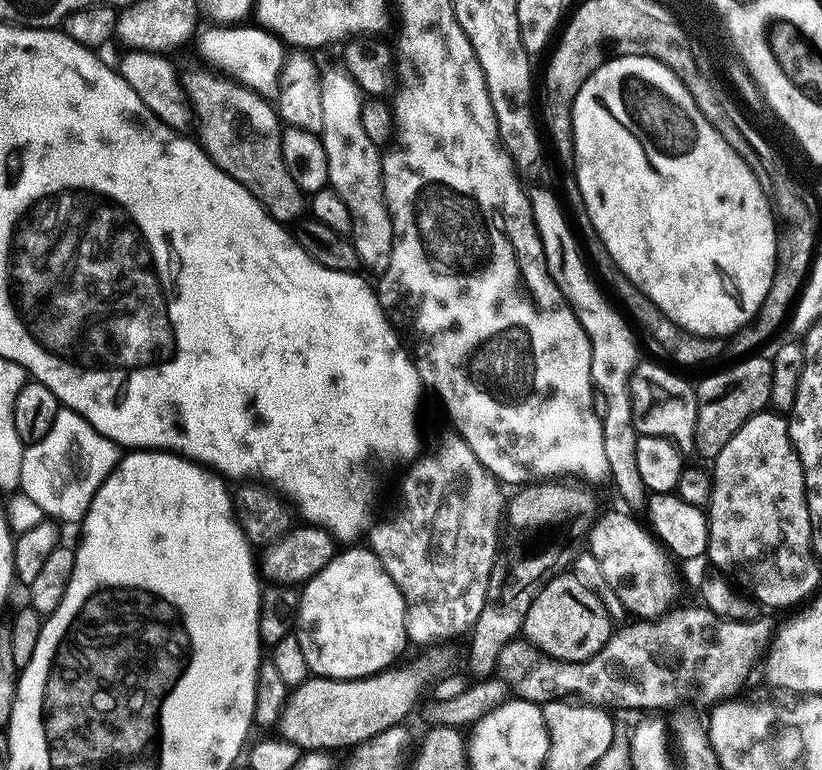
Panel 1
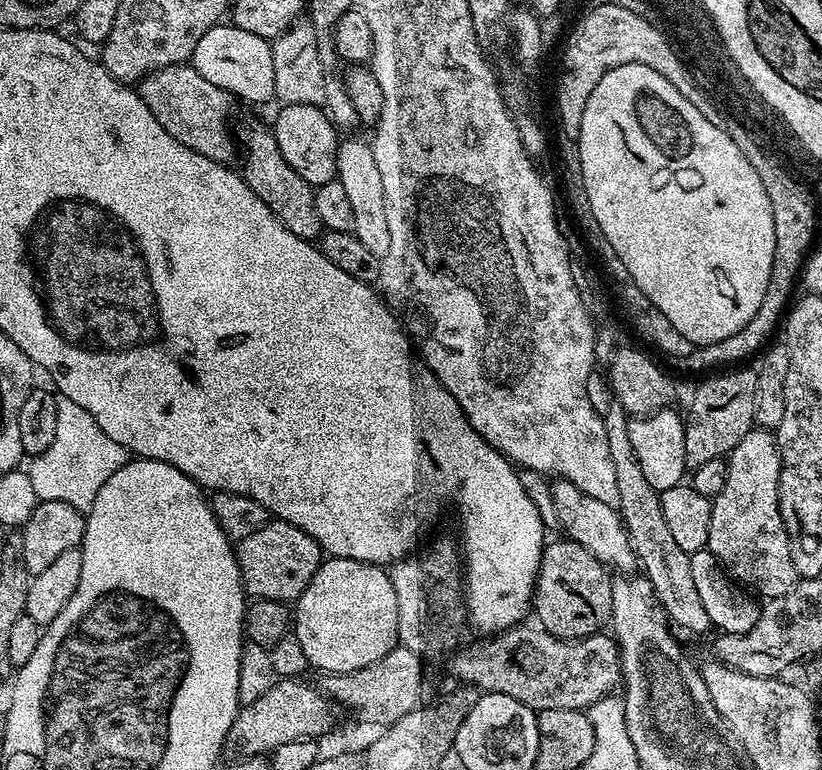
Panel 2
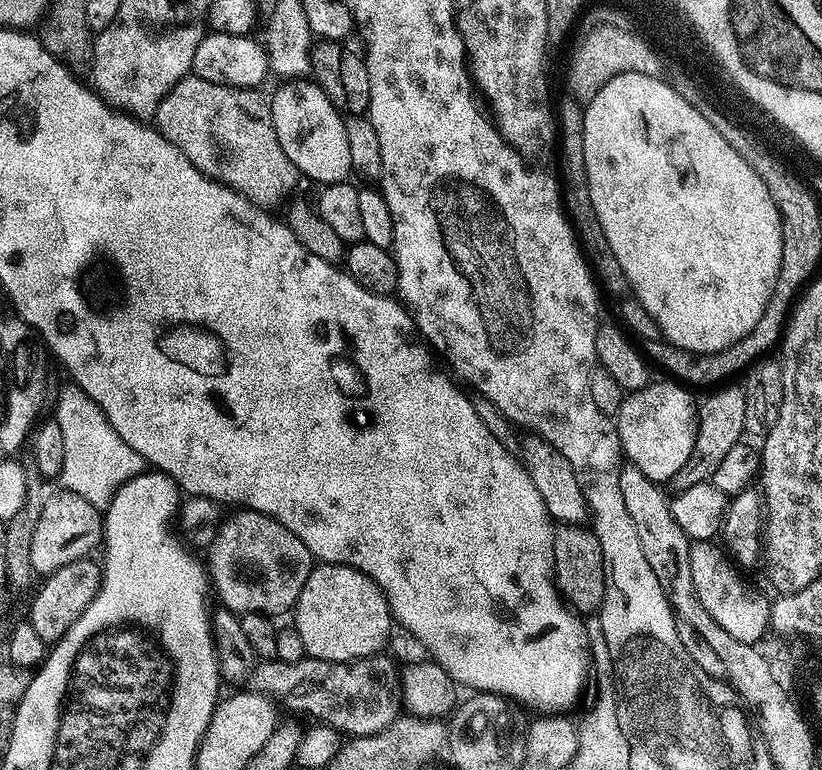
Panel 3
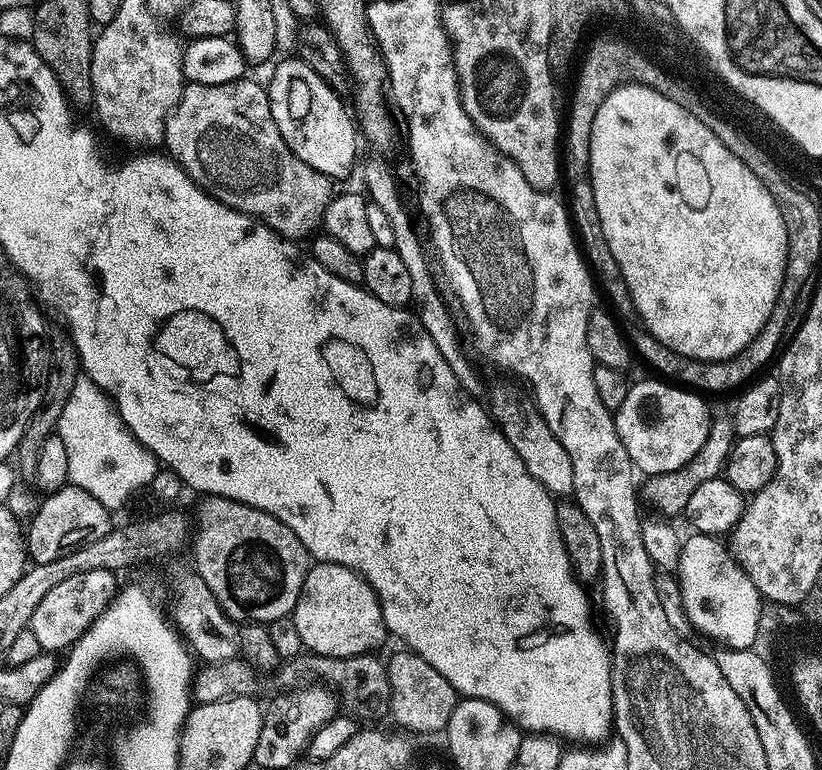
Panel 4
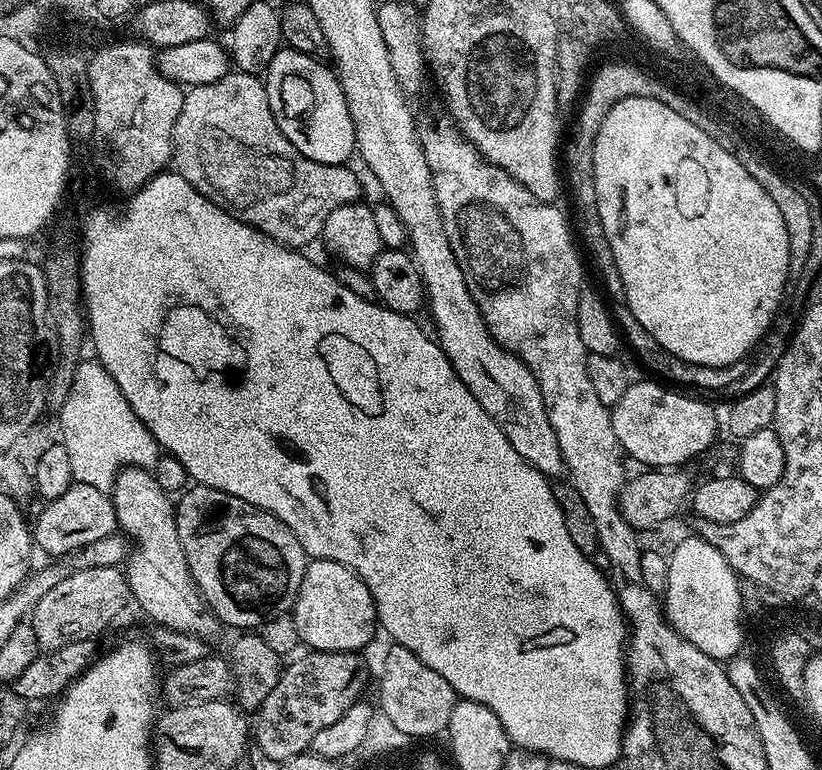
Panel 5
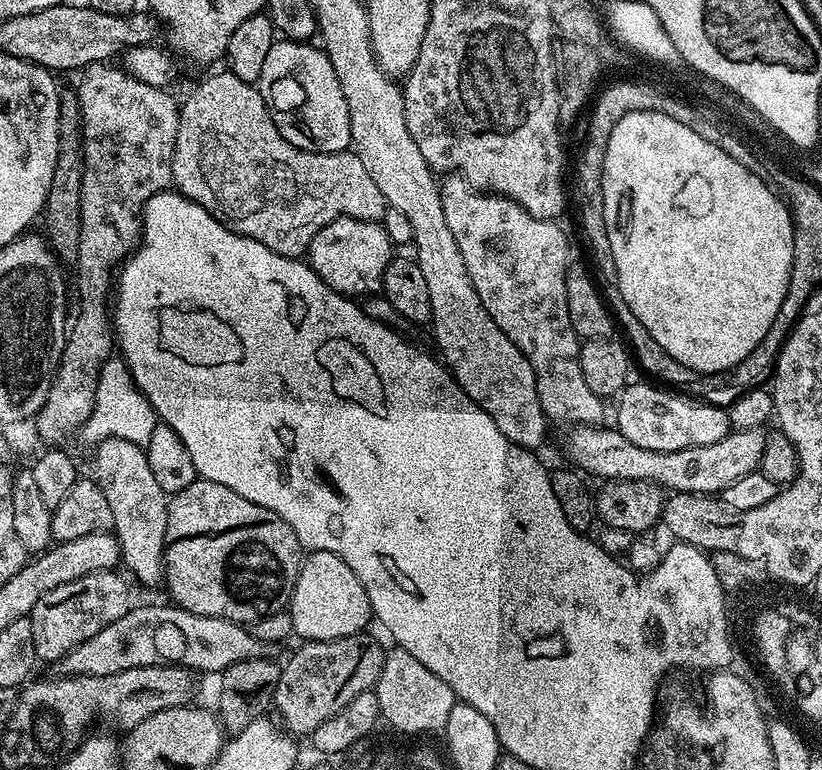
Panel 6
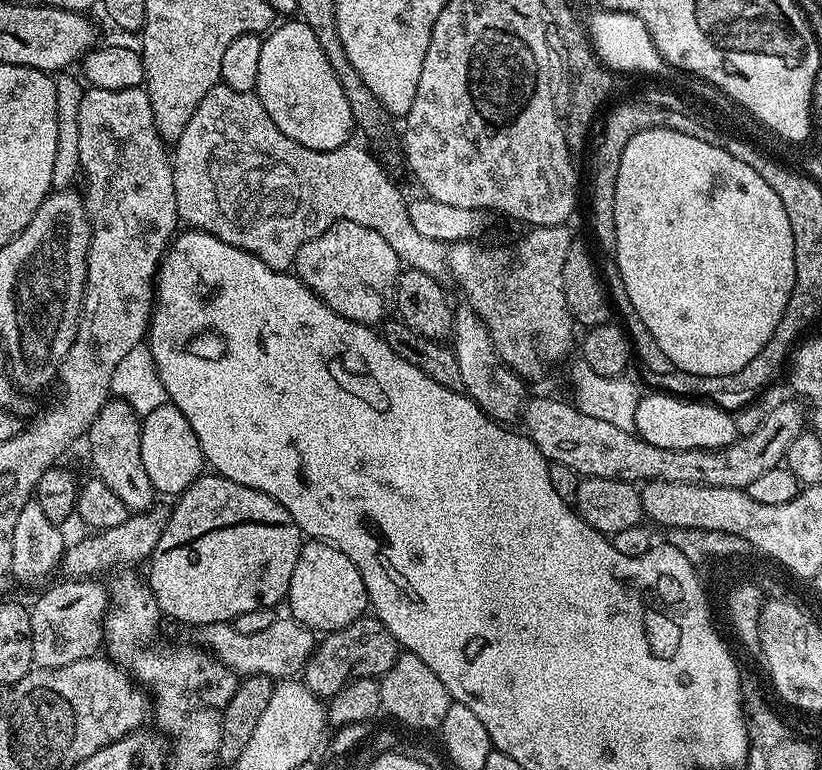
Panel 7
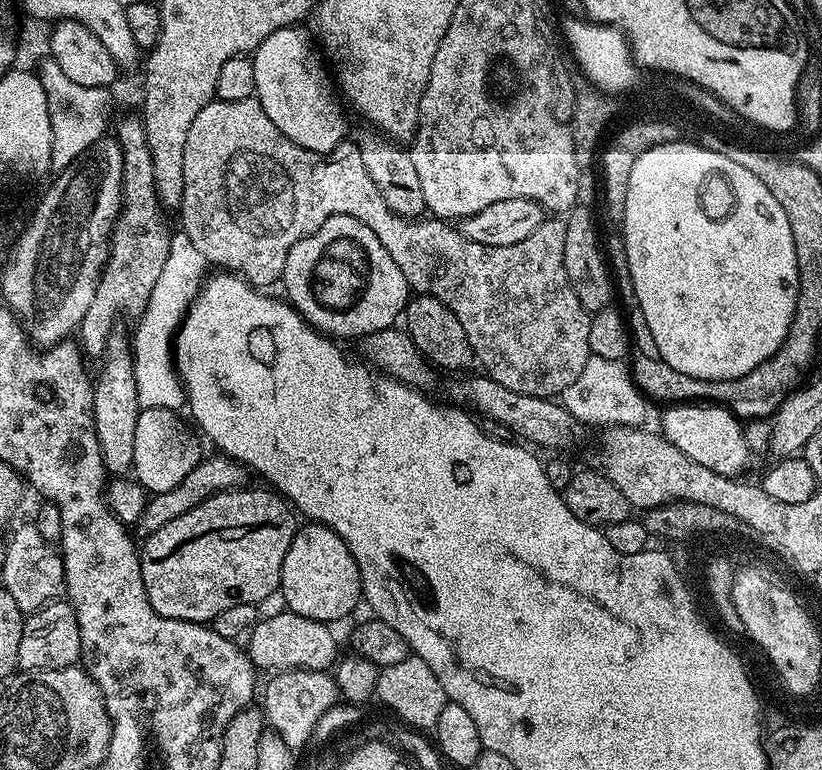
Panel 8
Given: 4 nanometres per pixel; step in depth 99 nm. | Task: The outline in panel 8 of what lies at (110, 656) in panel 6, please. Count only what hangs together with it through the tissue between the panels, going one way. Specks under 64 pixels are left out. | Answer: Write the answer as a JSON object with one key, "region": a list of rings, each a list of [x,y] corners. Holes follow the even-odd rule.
{"region":[[[287,610],[267,616],[257,620],[246,636],[246,651],[252,659],[252,665],[258,670],[264,671],[265,668],[268,674],[292,672],[295,668],[323,672],[337,663],[336,636],[328,629],[331,627],[325,621],[302,618],[302,614],[294,614]]]}

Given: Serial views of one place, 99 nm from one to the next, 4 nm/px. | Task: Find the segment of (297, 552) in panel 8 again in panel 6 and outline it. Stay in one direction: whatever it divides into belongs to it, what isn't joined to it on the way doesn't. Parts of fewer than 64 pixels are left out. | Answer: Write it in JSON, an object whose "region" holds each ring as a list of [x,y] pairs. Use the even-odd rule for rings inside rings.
{"region":[[[308,552],[303,557],[292,591],[290,611],[292,631],[305,641],[353,636],[355,632],[365,631],[369,627],[368,620],[373,619],[370,598],[366,598],[366,590],[362,582],[358,582],[358,574],[354,574],[342,558],[329,552]]]}

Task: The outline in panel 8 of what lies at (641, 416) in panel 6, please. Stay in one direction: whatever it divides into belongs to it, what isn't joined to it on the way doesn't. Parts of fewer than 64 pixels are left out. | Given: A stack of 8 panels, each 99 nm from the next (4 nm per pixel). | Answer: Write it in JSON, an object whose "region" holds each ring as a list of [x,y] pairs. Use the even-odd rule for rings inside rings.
{"region":[[[711,402],[677,404],[663,411],[659,431],[671,444],[678,446],[686,458],[694,458],[694,462],[702,462],[702,466],[710,466],[710,470],[723,476],[736,478],[743,473],[740,471],[747,466],[750,453],[741,421],[733,412]]]}

